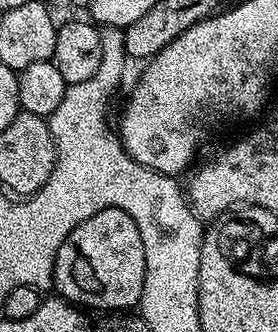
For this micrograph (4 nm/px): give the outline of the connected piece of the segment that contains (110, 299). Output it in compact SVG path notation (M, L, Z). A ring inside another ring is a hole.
M101 206L58 249L54 287L59 298L96 313L124 313L140 306L146 253L134 217L120 207Z

